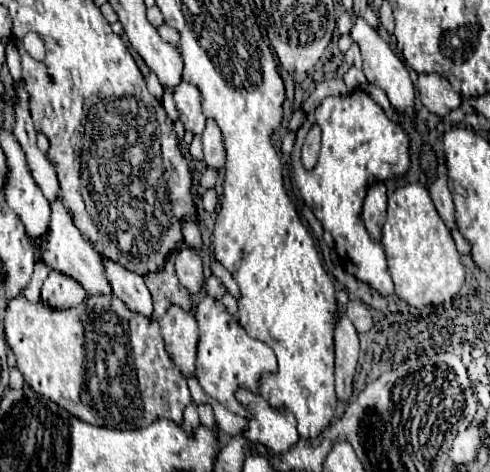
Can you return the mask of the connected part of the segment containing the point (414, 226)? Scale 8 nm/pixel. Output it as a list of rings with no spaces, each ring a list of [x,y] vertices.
[[[406,184],[388,198],[388,220],[382,228],[382,244],[396,294],[410,306],[422,308],[448,302],[464,286],[466,268],[424,184]]]

